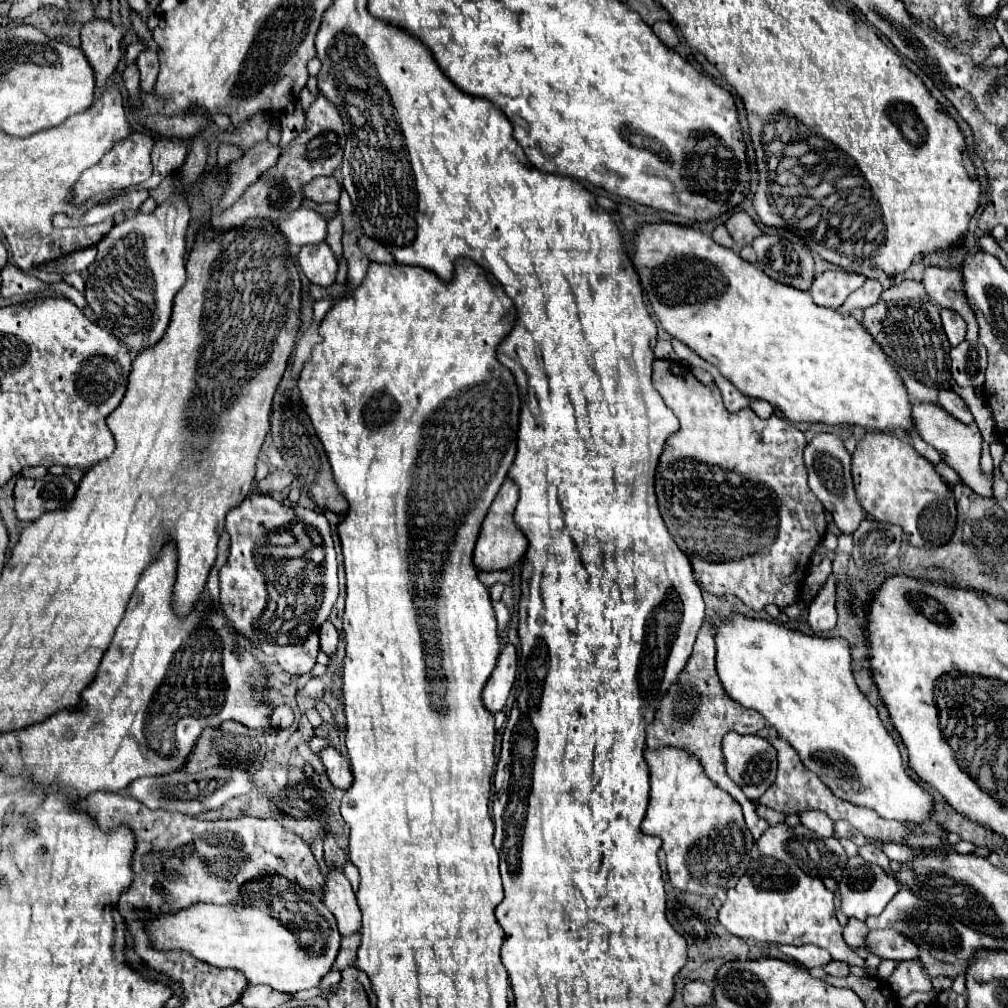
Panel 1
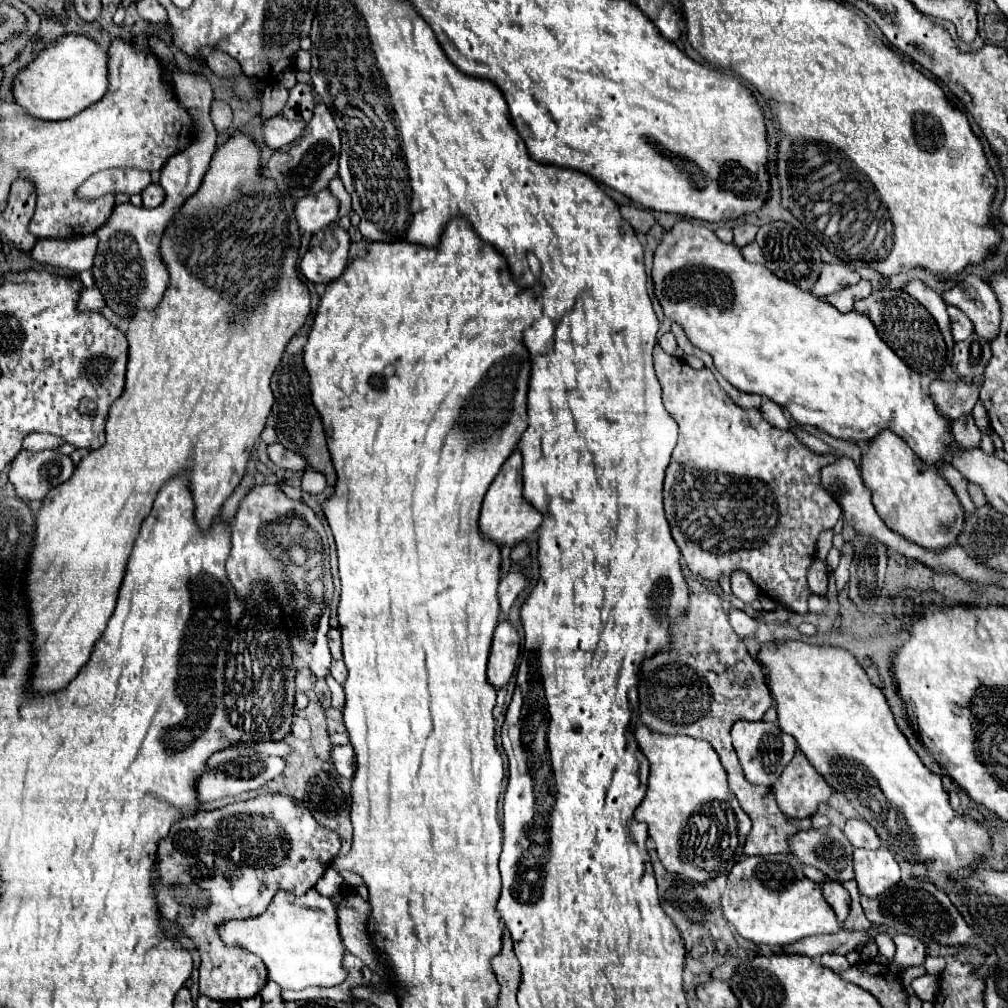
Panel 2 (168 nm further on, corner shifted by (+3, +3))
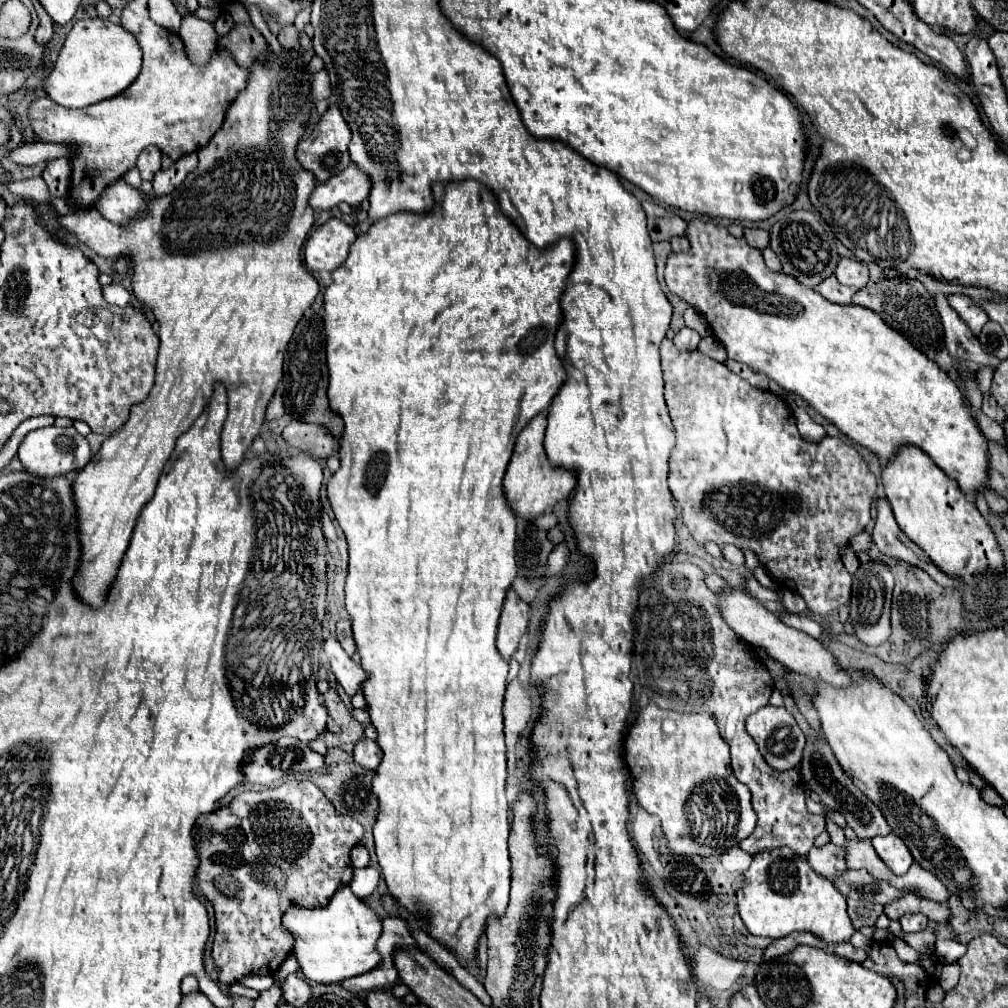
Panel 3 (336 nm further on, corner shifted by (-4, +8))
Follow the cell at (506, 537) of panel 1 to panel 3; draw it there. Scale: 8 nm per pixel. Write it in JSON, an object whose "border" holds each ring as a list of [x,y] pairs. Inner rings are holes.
{"border":[[[540,413],[538,417],[534,417],[528,427],[522,429],[522,433],[518,435],[516,447],[514,447],[514,455],[508,463],[506,475],[504,475],[504,497],[506,503],[510,505],[510,509],[514,511],[516,517],[522,519],[532,519],[538,515],[544,515],[548,511],[548,507],[552,509],[556,503],[564,501],[564,497],[570,497],[576,479],[570,471],[566,469],[558,469],[552,467],[546,461],[546,453],[544,453],[544,429],[546,429],[546,413]]]}

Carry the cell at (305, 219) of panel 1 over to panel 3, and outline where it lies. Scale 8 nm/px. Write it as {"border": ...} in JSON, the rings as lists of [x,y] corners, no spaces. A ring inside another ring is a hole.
{"border":[[[350,165],[342,173],[316,185],[308,203],[314,211],[330,211],[340,203],[348,203],[352,207],[360,205],[368,197],[368,189],[368,177],[358,167]]]}

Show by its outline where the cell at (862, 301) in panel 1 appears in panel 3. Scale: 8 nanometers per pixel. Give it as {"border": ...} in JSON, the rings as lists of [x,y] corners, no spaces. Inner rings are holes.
{"border":[[[828,277],[828,279],[824,279],[818,287],[816,287],[816,291],[820,293],[820,295],[824,295],[828,301],[832,301],[832,303],[852,303],[852,297],[854,297],[854,293],[858,291],[856,287],[846,287],[846,285],[840,285],[838,281],[836,281],[836,277]]]}

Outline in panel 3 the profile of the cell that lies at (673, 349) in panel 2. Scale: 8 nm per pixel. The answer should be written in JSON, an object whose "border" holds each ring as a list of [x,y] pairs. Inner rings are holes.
{"border":[[[682,327],[682,329],[676,333],[676,337],[674,337],[674,345],[676,345],[680,351],[694,351],[694,349],[698,347],[700,339],[702,339],[702,337],[700,337],[696,331],[692,331],[692,329],[688,329],[688,327]]]}

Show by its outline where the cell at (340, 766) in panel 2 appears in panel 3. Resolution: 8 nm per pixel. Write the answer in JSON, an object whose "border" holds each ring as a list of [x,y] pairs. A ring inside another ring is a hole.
{"border":[[[360,739],[352,751],[354,755],[354,761],[364,767],[364,769],[376,769],[376,765],[380,765],[380,747],[374,743],[374,741],[368,741],[368,739]]]}

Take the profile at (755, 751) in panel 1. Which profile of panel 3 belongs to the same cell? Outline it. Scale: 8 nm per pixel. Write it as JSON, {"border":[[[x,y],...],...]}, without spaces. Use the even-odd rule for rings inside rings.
{"border":[[[766,705],[764,709],[758,709],[758,713],[754,713],[746,719],[746,731],[756,741],[762,757],[766,759],[766,763],[772,769],[788,771],[800,763],[806,739],[804,739],[804,733],[800,731],[800,727],[796,725],[796,721],[792,719],[792,715],[784,707]]]}

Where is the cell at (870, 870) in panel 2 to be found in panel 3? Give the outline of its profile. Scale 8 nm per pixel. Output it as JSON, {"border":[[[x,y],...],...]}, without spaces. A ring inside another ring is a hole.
{"border":[[[894,833],[886,837],[874,837],[872,847],[894,875],[904,875],[914,861],[904,841],[900,841],[900,837],[896,837]]]}

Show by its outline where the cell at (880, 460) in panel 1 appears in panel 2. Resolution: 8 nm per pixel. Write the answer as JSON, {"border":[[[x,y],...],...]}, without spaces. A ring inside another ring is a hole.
{"border":[[[885,430],[869,442],[869,452],[861,460],[861,476],[865,486],[873,492],[877,514],[893,532],[935,552],[957,544],[965,522],[963,506],[943,476],[935,468],[931,470],[923,464],[923,460],[897,434]]]}

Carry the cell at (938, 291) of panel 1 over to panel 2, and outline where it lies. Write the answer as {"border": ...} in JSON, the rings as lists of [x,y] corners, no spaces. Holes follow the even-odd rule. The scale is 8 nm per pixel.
{"border":[[[969,274],[961,284],[955,284],[943,294],[943,300],[951,306],[961,308],[975,324],[975,334],[993,340],[1001,324],[1001,308],[997,296],[987,282]]]}

